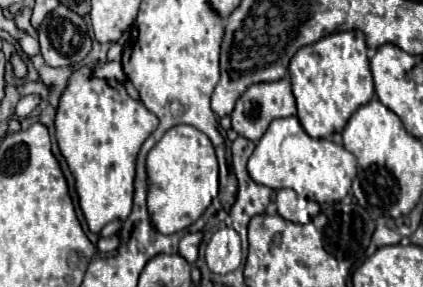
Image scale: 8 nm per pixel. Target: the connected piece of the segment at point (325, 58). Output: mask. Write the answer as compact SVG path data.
M351 30L329 34L315 44L303 46L291 58L289 78L297 100L297 118L311 138L331 138L335 132L343 132L351 114L373 98L367 51L365 34Z

